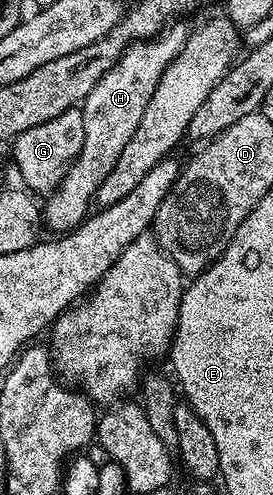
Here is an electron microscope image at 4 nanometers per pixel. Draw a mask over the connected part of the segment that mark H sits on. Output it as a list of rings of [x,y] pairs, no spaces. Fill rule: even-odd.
[[[180,24],[169,26],[165,33],[155,38],[131,43],[118,66],[99,81],[96,89],[92,89],[89,102],[94,103],[94,108],[85,114],[87,123],[84,145],[44,203],[44,223],[47,228],[58,231],[54,233],[73,231],[82,226],[91,214],[90,202],[95,202],[101,183],[112,173],[120,157],[118,151],[124,151],[122,143],[127,145],[129,142],[126,135],[136,133],[158,79],[186,44],[188,30]]]

